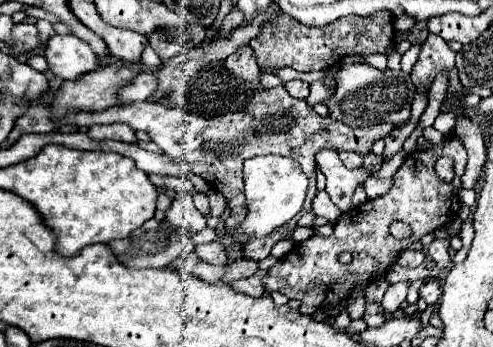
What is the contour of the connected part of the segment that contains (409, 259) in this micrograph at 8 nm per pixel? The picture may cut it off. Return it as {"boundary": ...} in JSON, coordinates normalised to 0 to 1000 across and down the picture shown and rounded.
{"boundary":[[[824,718],[811,729],[807,741],[807,758],[815,769],[848,769],[856,752],[864,746],[864,735],[856,723],[844,723],[844,718]]]}

